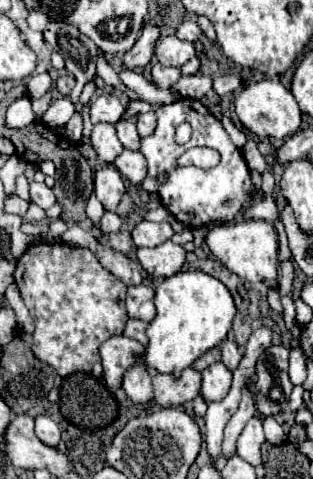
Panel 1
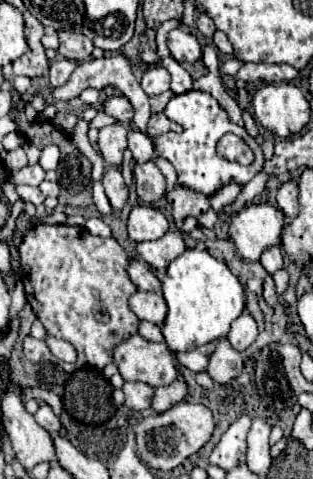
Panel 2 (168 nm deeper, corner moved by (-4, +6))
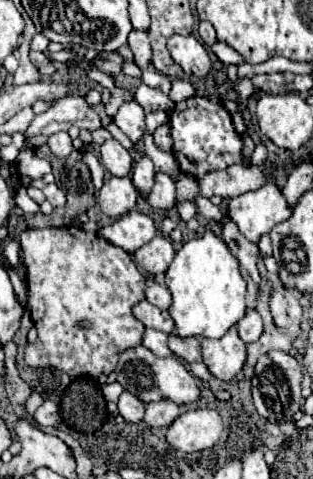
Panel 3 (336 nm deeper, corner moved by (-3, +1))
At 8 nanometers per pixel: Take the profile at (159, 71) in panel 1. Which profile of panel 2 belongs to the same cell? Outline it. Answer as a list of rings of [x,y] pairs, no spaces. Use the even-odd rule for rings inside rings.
[[[148,68],[142,76],[142,90],[152,98],[158,96],[162,92],[166,92],[170,88],[170,74],[166,72],[166,68]]]

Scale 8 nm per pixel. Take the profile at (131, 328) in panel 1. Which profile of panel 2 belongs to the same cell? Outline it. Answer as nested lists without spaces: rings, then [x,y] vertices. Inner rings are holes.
[[[146,320],[140,322],[138,334],[144,336],[146,340],[152,340],[152,342],[162,342],[162,340],[164,340],[164,336],[160,336],[160,326],[156,326],[156,324],[152,324],[152,322],[146,322]]]

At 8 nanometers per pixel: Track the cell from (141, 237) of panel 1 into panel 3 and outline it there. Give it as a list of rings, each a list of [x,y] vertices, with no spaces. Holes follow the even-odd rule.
[[[129,211],[125,217],[115,221],[109,227],[103,227],[99,235],[107,239],[113,245],[119,245],[127,253],[133,253],[135,249],[143,247],[157,235],[157,227],[151,217],[139,211]]]

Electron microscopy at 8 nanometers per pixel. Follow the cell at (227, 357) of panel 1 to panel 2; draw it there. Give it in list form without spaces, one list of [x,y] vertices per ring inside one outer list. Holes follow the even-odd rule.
[[[244,310],[234,322],[232,322],[232,328],[228,332],[228,340],[230,344],[238,350],[238,352],[244,352],[258,336],[258,326],[256,326],[256,320],[254,316]]]

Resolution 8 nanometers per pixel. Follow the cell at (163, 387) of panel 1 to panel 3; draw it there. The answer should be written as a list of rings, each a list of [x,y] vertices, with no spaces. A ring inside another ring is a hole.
[[[161,399],[161,401],[153,401],[147,405],[143,421],[153,429],[165,429],[167,425],[171,425],[171,421],[177,415],[179,415],[179,405],[169,399]]]

